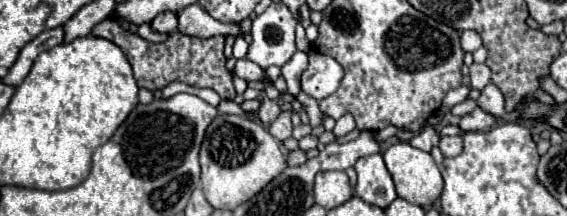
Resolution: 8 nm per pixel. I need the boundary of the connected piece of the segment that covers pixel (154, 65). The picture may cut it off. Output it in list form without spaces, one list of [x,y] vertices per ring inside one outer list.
[[[110,17],[100,21],[92,29],[92,35],[104,37],[104,39],[116,43],[124,51],[126,59],[130,61],[130,65],[134,69],[134,79],[136,79],[138,87],[146,87],[146,89],[154,91],[154,89],[164,89],[172,81],[182,81],[182,83],[188,83],[194,87],[210,87],[224,99],[234,99],[234,95],[236,95],[232,77],[224,67],[226,57],[222,53],[222,49],[224,49],[222,35],[200,39],[200,37],[192,37],[192,35],[174,31],[174,33],[170,33],[170,37],[164,43],[150,43],[150,41],[142,39],[140,35],[122,29],[120,23]]]

